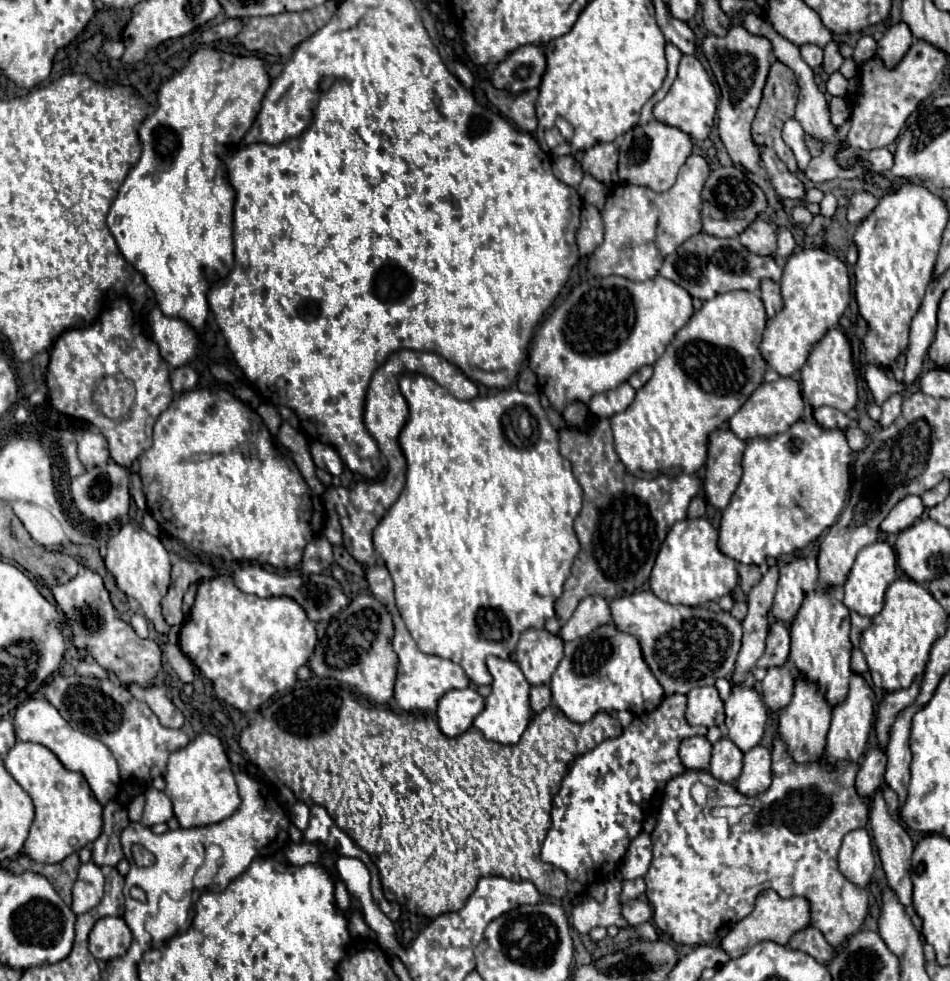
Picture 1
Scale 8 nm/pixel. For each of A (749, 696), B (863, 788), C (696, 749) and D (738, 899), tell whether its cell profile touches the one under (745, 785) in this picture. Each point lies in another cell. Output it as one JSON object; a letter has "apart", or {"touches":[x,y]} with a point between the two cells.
{"A":{"touches":[751,748]},"B":"apart","C":"apart","D":{"touches":[762,791]}}

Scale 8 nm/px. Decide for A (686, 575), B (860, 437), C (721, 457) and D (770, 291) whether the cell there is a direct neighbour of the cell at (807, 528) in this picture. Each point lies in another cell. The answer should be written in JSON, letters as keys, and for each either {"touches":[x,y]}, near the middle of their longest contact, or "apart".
{"A":{"touches":[722,551]},"B":{"touches":[848,443]},"C":{"touches":[740,477]},"D":"apart"}

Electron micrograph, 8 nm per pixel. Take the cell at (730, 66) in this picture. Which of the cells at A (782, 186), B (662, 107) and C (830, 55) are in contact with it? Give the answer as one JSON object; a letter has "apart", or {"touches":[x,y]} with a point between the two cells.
{"A":{"touches":[759,157]},"B":{"touches":[718,96]},"C":"apart"}

